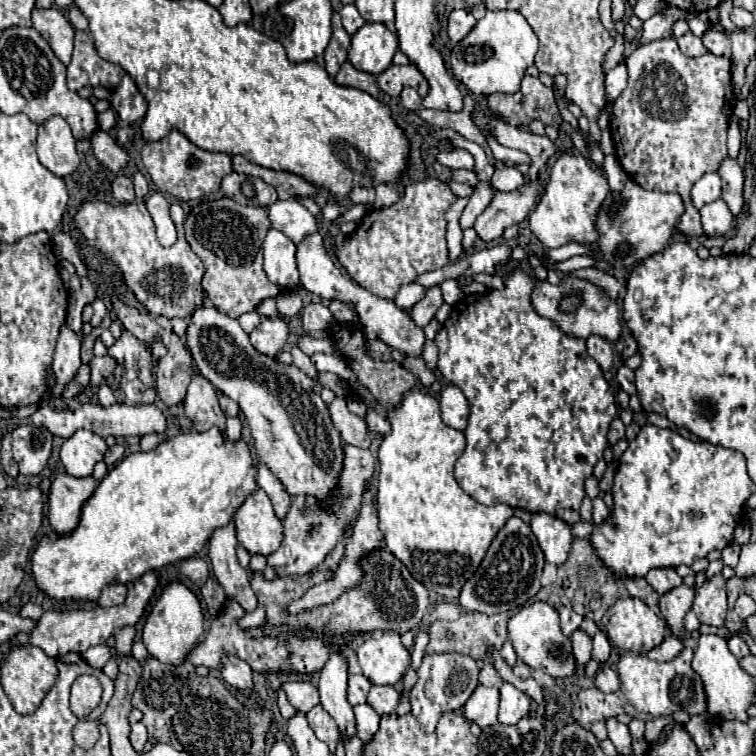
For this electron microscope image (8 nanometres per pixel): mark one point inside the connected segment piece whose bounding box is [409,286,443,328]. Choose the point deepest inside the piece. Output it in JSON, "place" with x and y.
{"place":[422,313]}

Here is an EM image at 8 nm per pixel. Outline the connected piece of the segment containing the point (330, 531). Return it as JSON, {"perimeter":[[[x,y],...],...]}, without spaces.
{"perimeter":[[[343,444],[343,450],[345,450],[345,462],[343,462],[343,472],[341,472],[341,482],[339,482],[341,490],[335,490],[333,496],[329,498],[331,512],[321,512],[315,498],[311,498],[311,496],[293,498],[291,510],[283,522],[283,542],[271,556],[267,556],[267,564],[271,568],[275,568],[277,576],[311,574],[325,560],[325,556],[335,548],[335,544],[339,542],[343,532],[349,528],[351,520],[357,518],[363,484],[373,478],[375,458],[369,450],[361,450],[361,448],[355,448],[349,444]]]}

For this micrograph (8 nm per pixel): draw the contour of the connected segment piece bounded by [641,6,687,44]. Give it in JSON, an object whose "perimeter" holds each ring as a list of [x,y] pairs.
{"perimeter":[[[667,6],[665,10],[657,12],[649,20],[645,20],[643,30],[641,30],[641,44],[661,40],[661,38],[671,38],[673,36],[673,24],[677,20],[685,20],[685,14],[687,12],[681,8]]]}

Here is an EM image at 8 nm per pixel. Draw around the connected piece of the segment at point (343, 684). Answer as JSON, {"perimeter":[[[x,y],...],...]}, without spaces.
{"perimeter":[[[331,652],[331,658],[319,672],[321,706],[337,722],[341,736],[355,736],[355,716],[347,702],[347,660],[343,652]]]}

